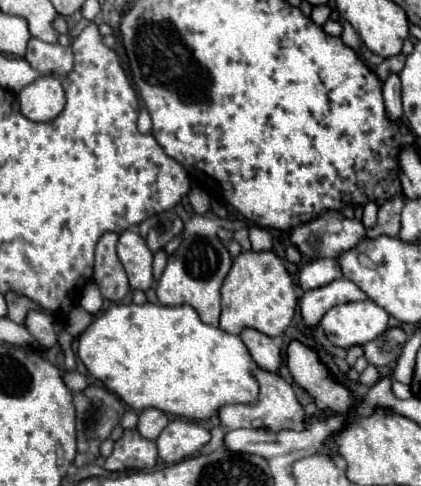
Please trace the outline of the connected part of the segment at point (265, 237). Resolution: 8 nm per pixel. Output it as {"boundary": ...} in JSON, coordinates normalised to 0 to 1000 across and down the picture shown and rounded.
{"boundary":[[[594,467],[599,516],[646,516],[646,484],[627,467]]]}

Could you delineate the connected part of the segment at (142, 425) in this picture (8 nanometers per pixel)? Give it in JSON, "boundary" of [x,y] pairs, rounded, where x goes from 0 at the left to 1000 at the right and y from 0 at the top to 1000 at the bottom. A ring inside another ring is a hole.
{"boundary":[[[342,842],[333,850],[328,887],[347,903],[371,903],[394,874],[399,874],[399,854],[385,850],[385,846],[375,846],[375,842]]]}

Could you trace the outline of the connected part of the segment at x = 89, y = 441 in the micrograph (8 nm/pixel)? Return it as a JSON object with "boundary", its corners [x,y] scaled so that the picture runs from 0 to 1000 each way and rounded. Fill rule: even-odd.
{"boundary":[[[204,796],[190,809],[176,809],[176,837],[181,837],[181,887],[185,887],[185,932],[176,944],[181,961],[200,961],[223,953],[238,940],[238,916],[261,899],[261,887],[285,870],[295,854],[295,837],[276,813],[266,813],[247,796]]]}

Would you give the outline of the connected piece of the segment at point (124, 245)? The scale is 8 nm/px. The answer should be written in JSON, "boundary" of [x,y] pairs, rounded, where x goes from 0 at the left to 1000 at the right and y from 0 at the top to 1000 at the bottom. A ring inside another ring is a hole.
{"boundary":[[[290,475],[280,492],[280,529],[309,574],[314,595],[352,599],[361,591],[361,516],[328,479]]]}

